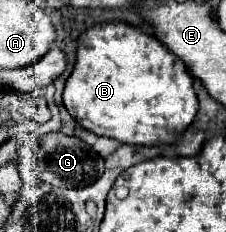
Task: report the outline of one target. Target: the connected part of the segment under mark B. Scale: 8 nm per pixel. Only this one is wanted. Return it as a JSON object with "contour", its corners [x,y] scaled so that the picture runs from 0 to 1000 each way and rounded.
{"contour":[[[482,91],[412,108],[350,151],[341,263],[288,349],[279,453],[367,556],[420,582],[491,591],[562,625],[695,625],[774,616],[783,573],[810,573],[836,547],[872,487],[872,409],[854,384],[854,332],[836,332],[819,272],[686,151],[553,91]]]}

